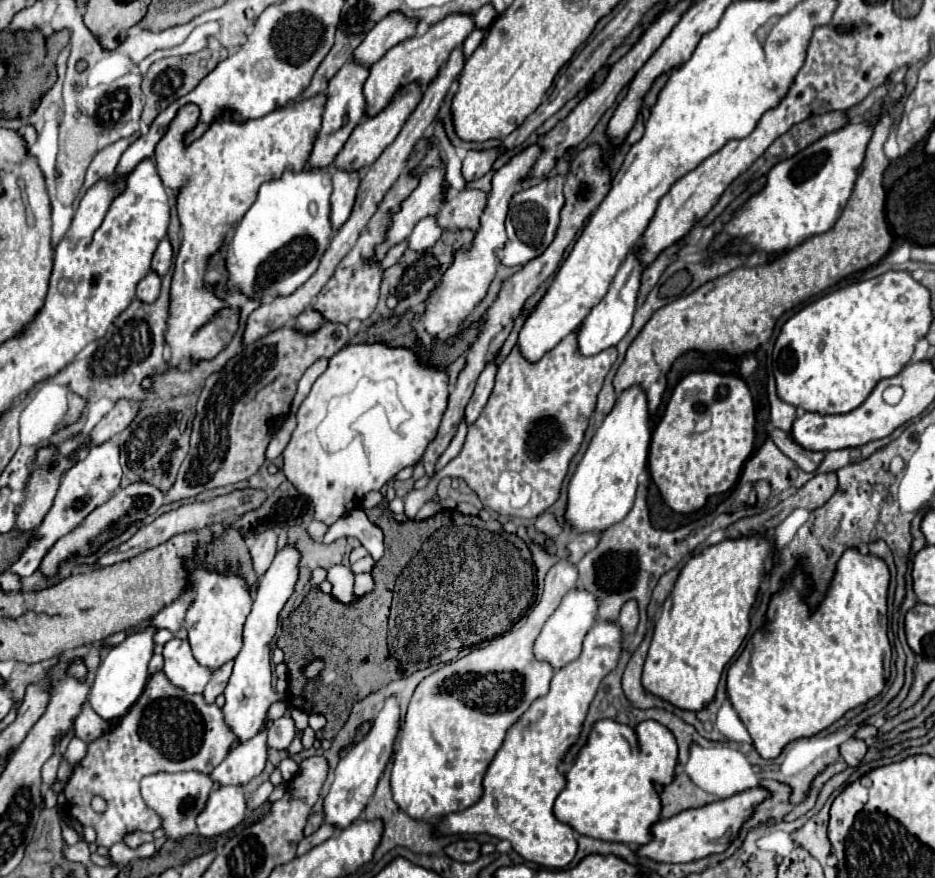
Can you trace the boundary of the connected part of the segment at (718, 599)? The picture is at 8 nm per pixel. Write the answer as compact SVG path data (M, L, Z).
M765 537L735 539L735 541L725 539L717 545L703 549L701 555L693 555L685 563L671 595L663 605L661 617L655 623L653 641L643 669L643 687L649 693L673 703L675 707L691 709L691 711L697 711L705 703L713 701L723 667L731 661L735 651L749 635L749 613L763 579L767 555L773 559L775 551L769 549L769 539Z

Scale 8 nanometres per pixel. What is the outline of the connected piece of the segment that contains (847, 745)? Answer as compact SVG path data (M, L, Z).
M849 737L847 741L843 741L843 743L839 745L839 753L841 753L841 757L845 759L847 765L857 767L857 765L861 763L861 759L865 757L865 753L867 753L867 745L865 745L865 741L861 741L861 739Z

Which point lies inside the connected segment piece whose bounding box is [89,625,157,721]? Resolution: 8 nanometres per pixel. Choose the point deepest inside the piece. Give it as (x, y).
(121, 677)

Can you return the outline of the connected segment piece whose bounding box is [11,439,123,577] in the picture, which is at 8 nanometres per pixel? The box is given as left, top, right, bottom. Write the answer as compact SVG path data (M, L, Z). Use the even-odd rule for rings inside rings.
M109 439L105 443L93 445L91 451L75 465L67 471L67 475L61 481L61 487L57 491L55 503L51 507L51 511L47 513L47 517L43 519L41 527L37 527L35 537L31 541L31 545L23 551L21 559L17 563L11 565L11 571L25 577L25 575L33 575L33 571L39 567L41 559L45 557L45 553L57 543L57 539L61 539L63 535L67 535L69 531L73 531L79 523L83 523L83 519L95 511L97 507L101 507L101 503L109 501L111 495L117 491L119 481L121 481L121 463L119 463L119 447L117 447L117 439Z

